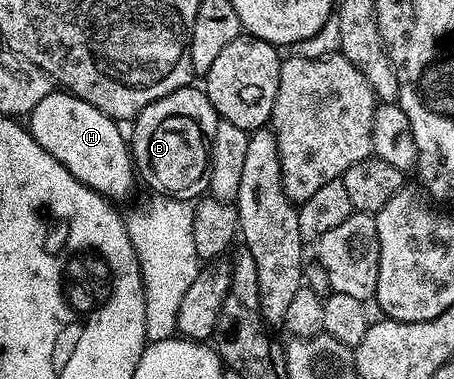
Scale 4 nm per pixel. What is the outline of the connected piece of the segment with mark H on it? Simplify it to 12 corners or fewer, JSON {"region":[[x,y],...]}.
{"region":[[48,93],[27,128],[102,197],[132,191],[118,122],[74,93]]}

